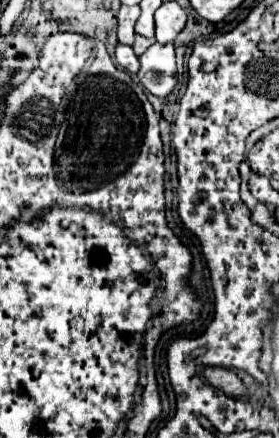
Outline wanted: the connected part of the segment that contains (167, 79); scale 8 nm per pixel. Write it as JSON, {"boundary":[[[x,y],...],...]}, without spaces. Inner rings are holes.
{"boundary":[[[152,44],[140,56],[140,84],[154,96],[166,98],[176,86],[176,58],[174,44]]]}

